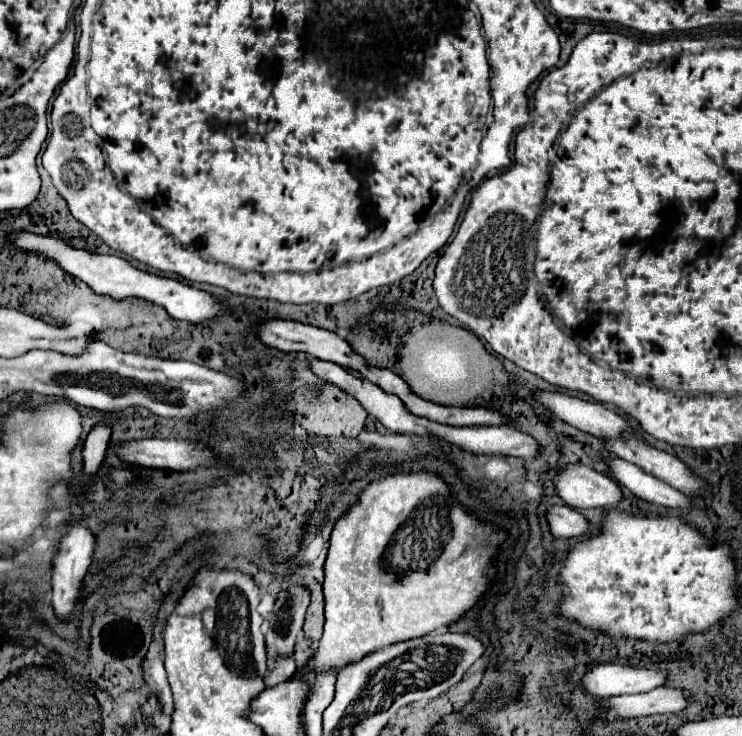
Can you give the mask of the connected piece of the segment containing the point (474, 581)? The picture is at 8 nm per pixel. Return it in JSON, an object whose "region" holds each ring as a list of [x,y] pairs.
{"region":[[[406,471],[406,473],[394,473],[394,475],[388,475],[384,479],[370,481],[362,489],[358,501],[336,521],[334,531],[330,535],[330,547],[328,547],[328,555],[324,561],[324,585],[322,585],[324,587],[324,601],[326,601],[326,611],[324,611],[326,625],[324,625],[324,635],[318,643],[316,655],[306,669],[310,669],[310,671],[324,671],[330,667],[340,669],[342,665],[358,661],[364,655],[378,651],[386,645],[414,639],[414,637],[422,637],[422,635],[432,633],[436,629],[446,629],[446,627],[454,625],[470,609],[474,609],[478,605],[478,601],[482,599],[482,595],[492,587],[492,581],[496,579],[496,573],[498,573],[496,565],[494,565],[494,557],[506,539],[508,539],[506,529],[502,529],[494,523],[488,523],[488,521],[480,521],[458,499],[454,499],[448,483],[440,475],[432,475],[430,471]]]}

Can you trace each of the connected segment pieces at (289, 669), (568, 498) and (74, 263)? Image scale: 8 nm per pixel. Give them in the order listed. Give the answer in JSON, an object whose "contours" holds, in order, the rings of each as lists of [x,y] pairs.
{"contours":[[[[278,657],[278,661],[272,663],[272,667],[268,669],[264,681],[266,681],[266,689],[274,687],[282,681],[290,681],[296,677],[296,663],[292,657]]],[[[568,465],[556,477],[556,493],[572,509],[610,509],[624,499],[620,485],[612,477],[586,465]]],[[[10,231],[6,235],[8,243],[12,243],[14,247],[26,251],[26,253],[34,253],[34,255],[44,255],[46,259],[54,261],[60,269],[64,269],[68,275],[84,281],[86,285],[92,287],[94,293],[104,293],[110,295],[114,299],[126,299],[126,297],[142,297],[148,299],[152,303],[164,305],[164,309],[180,321],[186,323],[198,323],[210,317],[216,317],[220,313],[226,313],[226,307],[222,307],[210,293],[198,291],[190,285],[184,285],[180,281],[174,279],[164,279],[164,277],[156,277],[144,271],[134,269],[128,261],[114,257],[114,255],[98,255],[86,249],[76,249],[72,245],[68,245],[64,239],[58,237],[50,237],[50,235],[38,235],[38,233],[28,233],[28,231]]]]}

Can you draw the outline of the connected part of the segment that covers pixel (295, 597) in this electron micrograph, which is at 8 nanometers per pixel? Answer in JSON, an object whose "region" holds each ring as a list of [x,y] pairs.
{"region":[[[292,585],[278,593],[272,617],[266,629],[266,651],[274,659],[278,655],[292,655],[296,637],[304,625],[304,613],[310,603],[306,585]]]}

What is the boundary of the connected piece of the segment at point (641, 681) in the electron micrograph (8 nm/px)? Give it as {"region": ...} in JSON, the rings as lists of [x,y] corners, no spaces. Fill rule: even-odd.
{"region":[[[598,665],[584,675],[584,691],[594,697],[646,693],[666,683],[666,673],[634,669],[632,665]]]}

